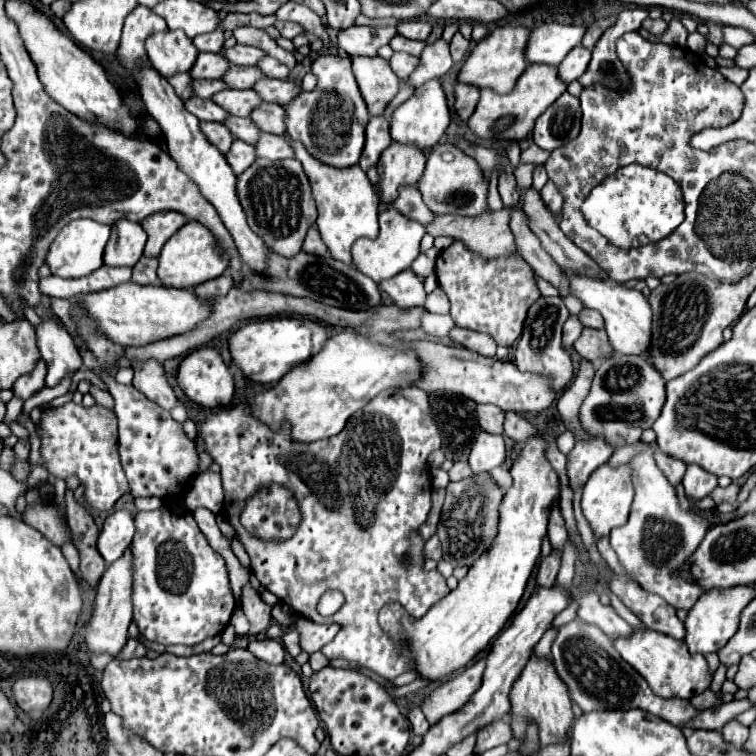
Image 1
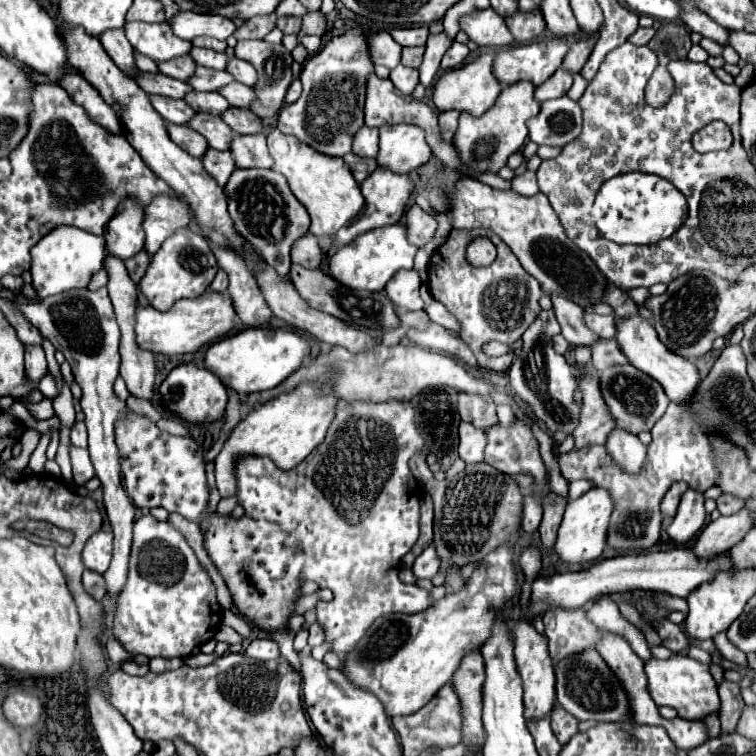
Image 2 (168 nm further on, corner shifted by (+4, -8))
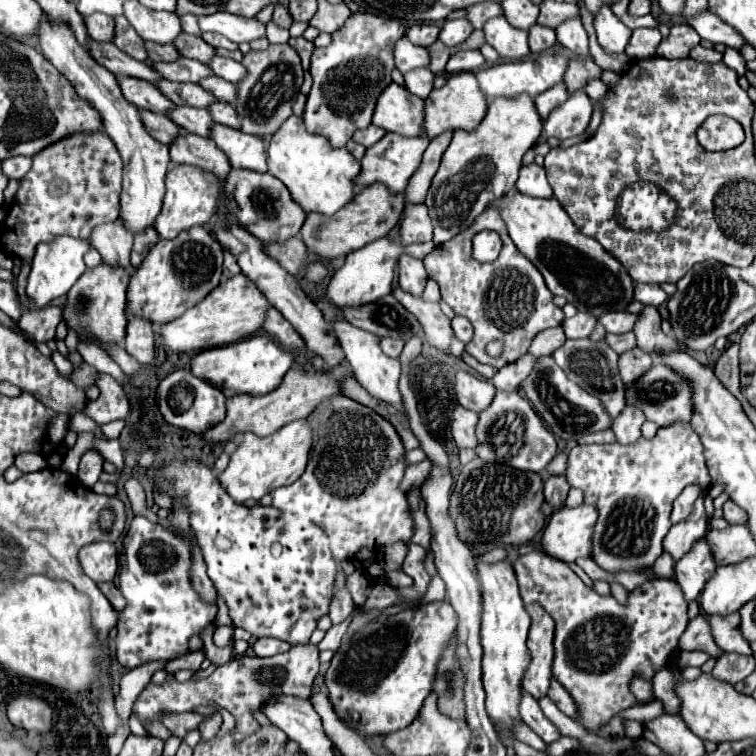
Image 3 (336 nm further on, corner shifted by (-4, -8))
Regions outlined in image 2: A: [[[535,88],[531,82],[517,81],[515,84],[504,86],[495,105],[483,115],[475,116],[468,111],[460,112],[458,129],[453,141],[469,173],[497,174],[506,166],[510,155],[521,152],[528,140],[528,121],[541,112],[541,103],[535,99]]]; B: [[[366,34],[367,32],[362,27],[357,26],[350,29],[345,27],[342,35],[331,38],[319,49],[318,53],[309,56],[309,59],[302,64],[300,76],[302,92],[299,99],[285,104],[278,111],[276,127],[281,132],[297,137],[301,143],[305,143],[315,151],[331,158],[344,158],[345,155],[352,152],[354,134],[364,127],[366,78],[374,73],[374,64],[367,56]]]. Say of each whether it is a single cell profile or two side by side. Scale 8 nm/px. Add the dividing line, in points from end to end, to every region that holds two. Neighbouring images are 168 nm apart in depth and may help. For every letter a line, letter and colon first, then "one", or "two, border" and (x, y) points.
A: one
B: one

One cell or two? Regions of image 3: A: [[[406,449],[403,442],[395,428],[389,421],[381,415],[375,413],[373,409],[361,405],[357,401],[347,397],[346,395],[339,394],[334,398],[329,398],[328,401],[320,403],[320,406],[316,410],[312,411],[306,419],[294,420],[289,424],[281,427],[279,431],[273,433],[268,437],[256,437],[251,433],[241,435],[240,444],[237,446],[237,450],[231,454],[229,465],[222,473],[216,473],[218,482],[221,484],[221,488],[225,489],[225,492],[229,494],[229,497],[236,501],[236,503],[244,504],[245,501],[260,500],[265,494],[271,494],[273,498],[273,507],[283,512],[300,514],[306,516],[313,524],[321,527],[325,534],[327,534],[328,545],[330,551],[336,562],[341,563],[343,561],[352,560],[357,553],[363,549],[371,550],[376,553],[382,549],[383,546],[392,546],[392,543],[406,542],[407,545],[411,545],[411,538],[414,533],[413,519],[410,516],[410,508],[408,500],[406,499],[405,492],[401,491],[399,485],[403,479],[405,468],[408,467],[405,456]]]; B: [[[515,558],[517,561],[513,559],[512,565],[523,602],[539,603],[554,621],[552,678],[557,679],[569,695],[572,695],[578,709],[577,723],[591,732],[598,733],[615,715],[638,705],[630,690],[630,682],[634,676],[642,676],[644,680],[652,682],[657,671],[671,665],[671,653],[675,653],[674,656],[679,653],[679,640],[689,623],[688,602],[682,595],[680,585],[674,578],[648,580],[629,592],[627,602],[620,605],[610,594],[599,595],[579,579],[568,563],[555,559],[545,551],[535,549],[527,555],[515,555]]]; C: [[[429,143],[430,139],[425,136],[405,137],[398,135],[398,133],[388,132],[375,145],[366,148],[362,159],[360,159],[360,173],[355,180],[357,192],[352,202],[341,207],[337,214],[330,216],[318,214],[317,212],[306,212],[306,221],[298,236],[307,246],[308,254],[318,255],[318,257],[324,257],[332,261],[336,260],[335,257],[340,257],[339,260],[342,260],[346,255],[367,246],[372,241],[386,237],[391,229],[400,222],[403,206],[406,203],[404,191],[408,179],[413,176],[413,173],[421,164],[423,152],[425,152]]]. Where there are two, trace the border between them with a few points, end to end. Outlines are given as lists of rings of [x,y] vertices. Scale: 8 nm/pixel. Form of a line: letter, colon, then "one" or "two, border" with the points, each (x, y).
A: two, border (307, 419), (311, 429), (311, 446), (304, 471), (289, 484), (277, 486), (269, 492)
B: one
C: two, border (357, 189), (378, 182), (393, 195), (403, 194)

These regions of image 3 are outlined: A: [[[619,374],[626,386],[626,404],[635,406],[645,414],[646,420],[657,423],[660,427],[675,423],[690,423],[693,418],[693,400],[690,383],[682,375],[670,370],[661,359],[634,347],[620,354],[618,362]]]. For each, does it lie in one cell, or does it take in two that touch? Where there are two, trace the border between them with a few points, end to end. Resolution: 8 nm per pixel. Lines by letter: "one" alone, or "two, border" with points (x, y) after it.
A: two, border (655, 359), (640, 377), (626, 386)

